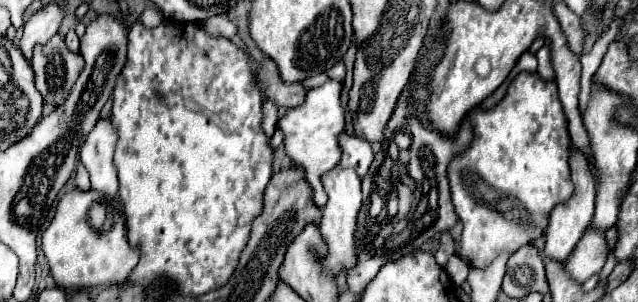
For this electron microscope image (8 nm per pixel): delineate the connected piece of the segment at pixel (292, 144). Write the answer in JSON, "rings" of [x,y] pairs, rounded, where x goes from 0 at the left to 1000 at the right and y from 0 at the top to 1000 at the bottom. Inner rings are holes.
{"rings":[[[511,268],[505,288],[483,301],[480,341],[473,354],[455,361],[436,401],[436,421],[445,440],[448,507],[464,546],[470,546],[476,560],[480,599],[486,606],[486,619],[492,632],[492,672],[498,692],[508,692],[508,679],[511,679],[511,639],[505,626],[502,586],[508,573],[520,566],[533,540],[533,447],[539,440],[539,421],[542,421],[533,301],[536,301],[536,275]]]}

